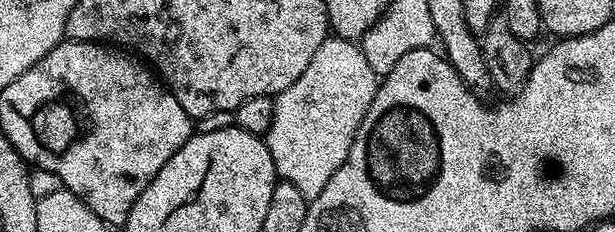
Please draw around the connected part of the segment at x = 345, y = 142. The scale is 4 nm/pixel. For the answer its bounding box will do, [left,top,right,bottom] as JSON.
[264,39,380,198]

